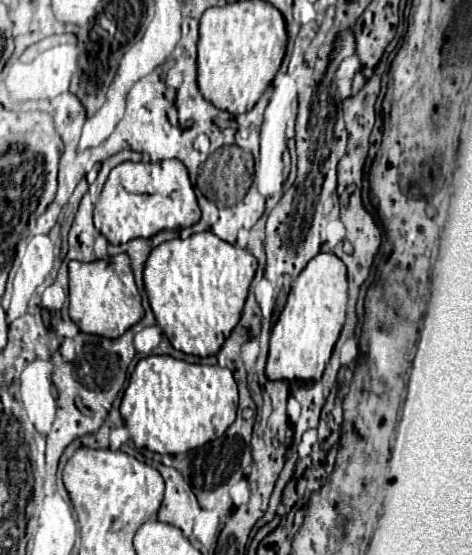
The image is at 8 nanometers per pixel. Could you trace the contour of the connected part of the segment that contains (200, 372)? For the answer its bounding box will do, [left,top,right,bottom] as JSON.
[121,356,237,454]

